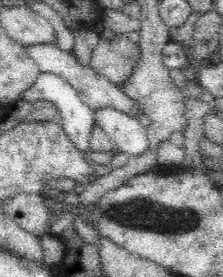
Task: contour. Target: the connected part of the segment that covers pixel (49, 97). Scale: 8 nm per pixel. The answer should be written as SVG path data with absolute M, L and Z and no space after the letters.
M41 72L32 88L22 96L22 100L38 102L46 100L57 109L58 121L68 138L81 152L89 150L90 132L95 126L96 110L89 108L78 96L76 89L56 74Z

